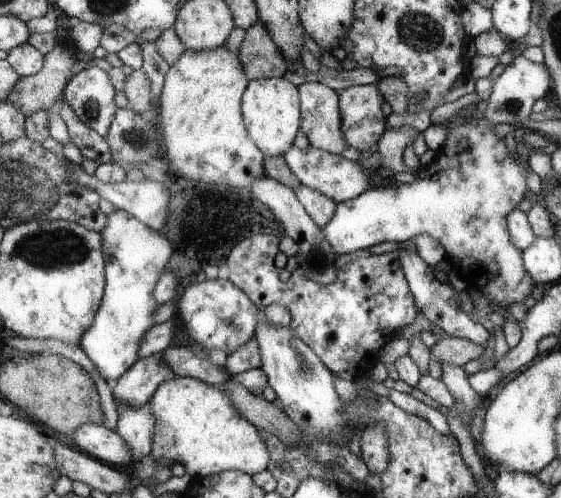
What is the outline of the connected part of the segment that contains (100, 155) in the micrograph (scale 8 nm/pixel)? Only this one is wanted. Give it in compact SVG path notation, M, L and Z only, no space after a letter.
M60 101L57 110L67 125L71 142L80 149L84 158L98 165L111 161L109 143L104 136L81 122L66 102Z

